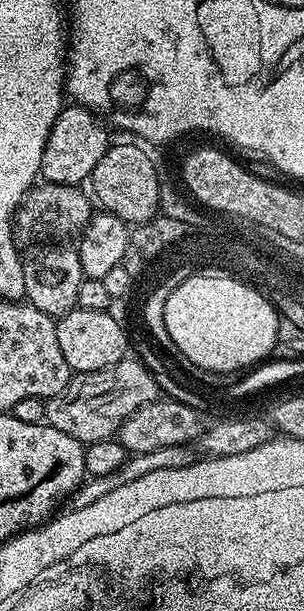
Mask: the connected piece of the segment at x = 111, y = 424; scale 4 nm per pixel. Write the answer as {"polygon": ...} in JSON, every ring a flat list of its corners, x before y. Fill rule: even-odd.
{"polygon":[[125,358,106,370,75,373,68,387,45,403,44,419,54,430,62,430,62,434,70,434,70,438,87,446,113,439,130,414,157,398,156,379,150,370,135,358]]}

